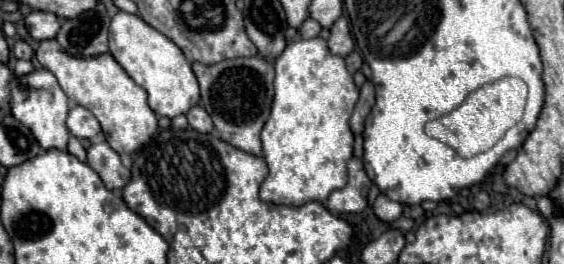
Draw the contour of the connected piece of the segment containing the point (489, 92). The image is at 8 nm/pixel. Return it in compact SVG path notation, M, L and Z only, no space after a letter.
M504 77L496 83L484 85L478 91L470 93L466 101L456 107L454 111L432 119L426 123L426 133L446 145L450 145L460 157L472 157L478 155L486 149L490 149L498 139L504 137L504 133L514 127L522 115L524 115L524 105L526 105L528 89L526 83L518 77Z

